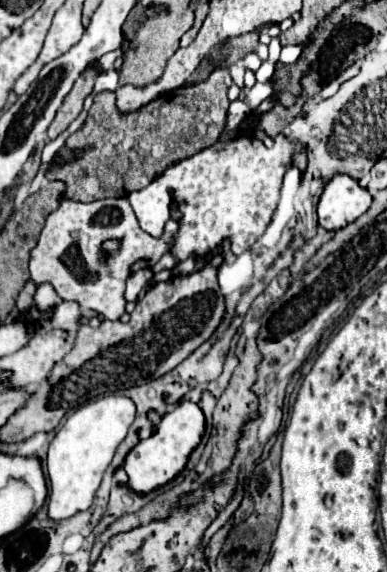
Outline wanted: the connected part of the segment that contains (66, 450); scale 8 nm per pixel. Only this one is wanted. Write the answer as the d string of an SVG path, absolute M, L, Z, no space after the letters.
M121 392L106 393L71 411L66 425L56 433L48 449L48 477L50 477L50 497L48 497L48 515L54 521L68 519L80 511L86 511L94 493L102 481L106 467L110 465L116 447L124 441L128 427L134 421L136 407L132 399Z

